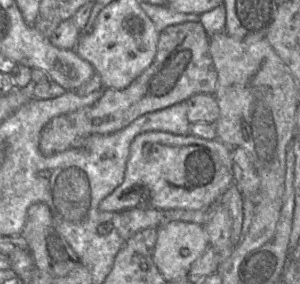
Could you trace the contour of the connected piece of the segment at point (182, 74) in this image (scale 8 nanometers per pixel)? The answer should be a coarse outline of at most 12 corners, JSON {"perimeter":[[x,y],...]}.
{"perimeter":[[200,22],[159,33],[151,65],[125,89],[52,118],[49,157],[140,116],[214,95]]}

